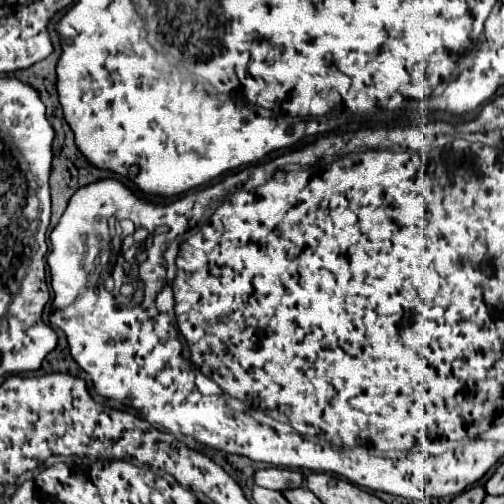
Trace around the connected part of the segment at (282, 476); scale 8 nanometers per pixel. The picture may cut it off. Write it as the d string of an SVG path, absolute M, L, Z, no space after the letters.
M269 467L269 469L261 469L255 473L255 485L275 489L275 491L297 489L297 487L303 487L303 483L305 483L305 475L293 469Z

